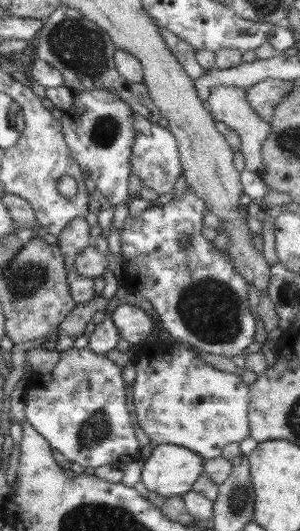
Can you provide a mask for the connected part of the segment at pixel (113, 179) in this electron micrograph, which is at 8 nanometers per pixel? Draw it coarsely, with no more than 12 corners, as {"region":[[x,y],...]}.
{"region":[[113,89],[73,93],[71,158],[116,206],[128,200],[135,112]]}

